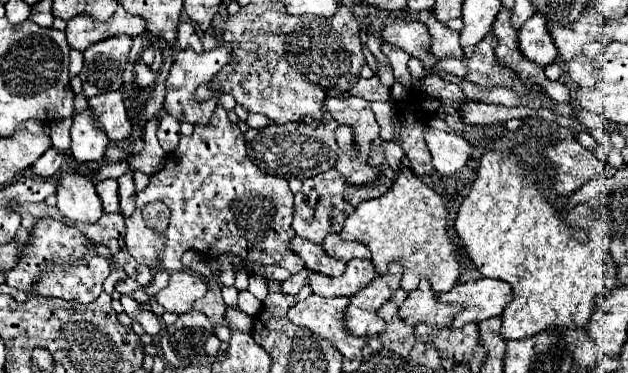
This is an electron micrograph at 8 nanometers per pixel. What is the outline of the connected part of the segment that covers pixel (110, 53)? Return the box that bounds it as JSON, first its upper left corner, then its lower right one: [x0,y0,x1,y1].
[79,37,131,97]

